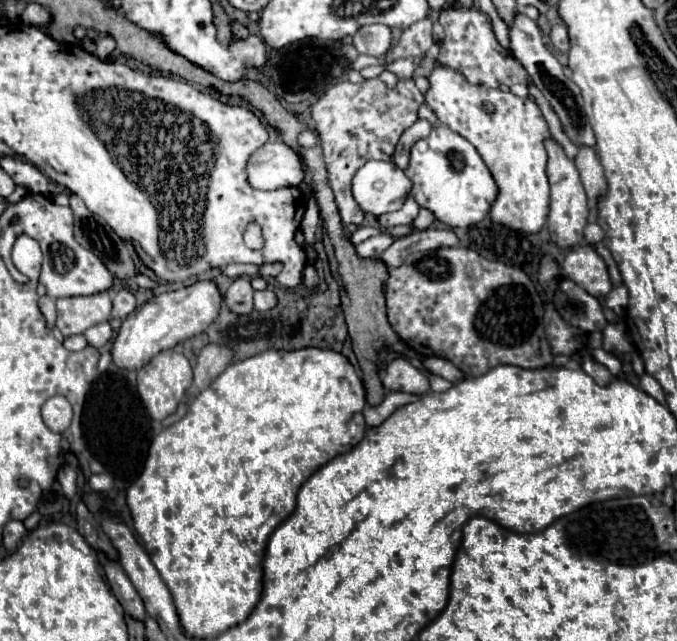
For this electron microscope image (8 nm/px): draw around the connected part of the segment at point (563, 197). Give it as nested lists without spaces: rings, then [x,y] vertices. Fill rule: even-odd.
[[[548,137],[544,139],[546,151],[548,151],[548,179],[550,179],[550,215],[548,215],[548,229],[552,239],[568,249],[572,245],[578,245],[584,239],[584,227],[586,227],[586,217],[588,217],[588,207],[586,207],[586,193],[580,183],[580,173],[574,165],[572,159],[566,157],[562,145],[554,139]]]

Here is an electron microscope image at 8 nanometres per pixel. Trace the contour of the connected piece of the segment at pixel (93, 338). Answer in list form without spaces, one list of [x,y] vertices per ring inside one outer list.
[[[110,323],[94,325],[94,327],[84,331],[84,337],[86,337],[90,347],[100,349],[100,347],[104,347],[104,345],[108,345],[112,341],[112,327],[110,327]]]

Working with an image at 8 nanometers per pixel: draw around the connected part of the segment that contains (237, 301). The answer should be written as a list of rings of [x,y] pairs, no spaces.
[[[238,277],[224,293],[224,303],[230,311],[244,315],[254,309],[252,295],[254,295],[254,289],[250,285],[250,277]]]

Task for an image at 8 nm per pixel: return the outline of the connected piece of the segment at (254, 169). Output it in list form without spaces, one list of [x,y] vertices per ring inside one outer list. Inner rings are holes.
[[[282,141],[266,143],[248,161],[248,181],[254,189],[280,189],[304,181],[300,155]]]

